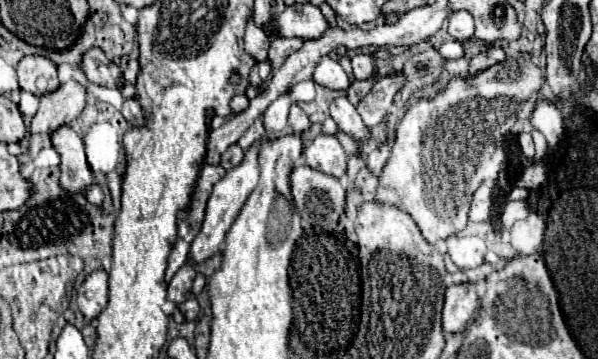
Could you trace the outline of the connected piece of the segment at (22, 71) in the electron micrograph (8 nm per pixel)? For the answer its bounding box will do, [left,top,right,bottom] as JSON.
[16,55,60,97]

